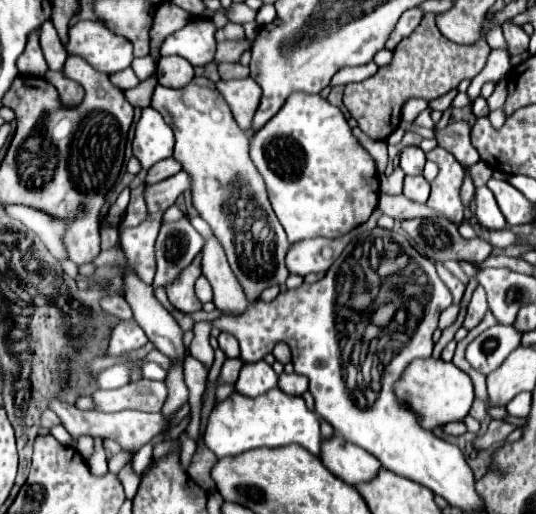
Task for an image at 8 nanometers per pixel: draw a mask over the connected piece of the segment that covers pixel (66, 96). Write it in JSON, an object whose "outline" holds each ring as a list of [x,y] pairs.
{"outline":[[[48,72],[46,80],[52,82],[56,86],[56,90],[60,92],[60,98],[64,104],[78,104],[82,100],[82,86],[72,82],[70,78],[64,78],[64,72]]]}

